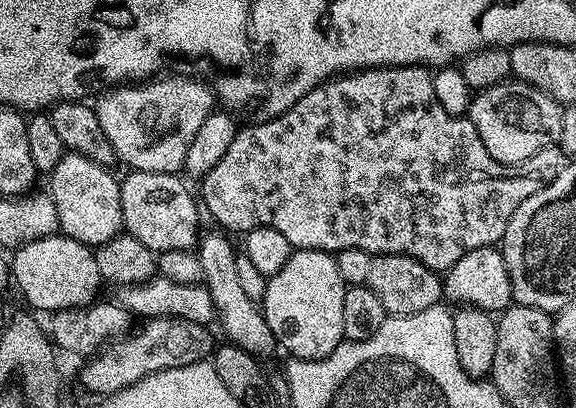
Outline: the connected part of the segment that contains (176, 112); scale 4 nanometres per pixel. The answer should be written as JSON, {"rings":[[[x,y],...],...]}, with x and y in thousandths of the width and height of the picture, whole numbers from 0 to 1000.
{"rings":[[[286,184],[191,213],[181,228],[184,235],[165,255],[172,309],[179,328],[186,328],[186,348],[193,348],[198,385],[241,422],[313,424],[321,407],[325,368],[332,368],[332,348],[339,348],[339,328],[345,328],[356,292],[373,265],[373,225],[358,199],[356,208],[352,199],[333,196],[328,186]]]}

